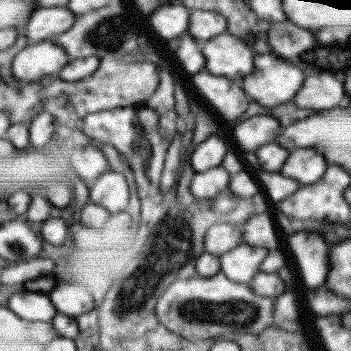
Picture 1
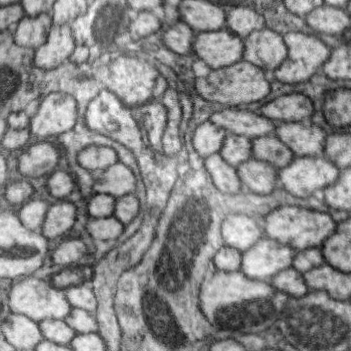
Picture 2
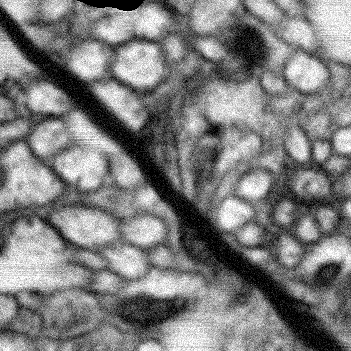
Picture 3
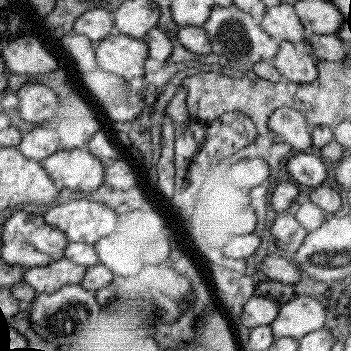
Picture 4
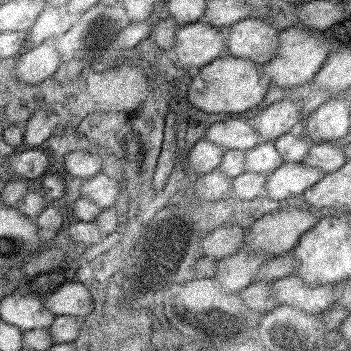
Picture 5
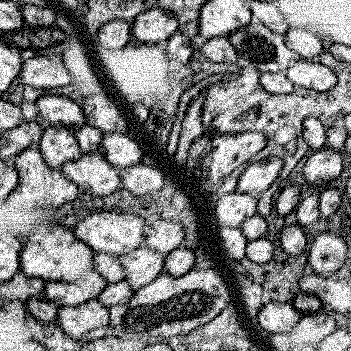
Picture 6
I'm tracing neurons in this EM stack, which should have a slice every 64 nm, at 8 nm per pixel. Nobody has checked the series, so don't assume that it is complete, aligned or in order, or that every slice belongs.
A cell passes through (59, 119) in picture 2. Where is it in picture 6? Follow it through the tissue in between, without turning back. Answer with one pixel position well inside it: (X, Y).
(314, 134)

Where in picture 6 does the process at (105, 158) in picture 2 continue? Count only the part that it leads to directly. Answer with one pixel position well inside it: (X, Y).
(259, 176)

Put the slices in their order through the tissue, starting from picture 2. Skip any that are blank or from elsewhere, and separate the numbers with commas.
2, 4, 5, 3, 1, 6

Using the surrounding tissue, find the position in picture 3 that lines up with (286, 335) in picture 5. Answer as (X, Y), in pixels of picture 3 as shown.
(71, 313)

